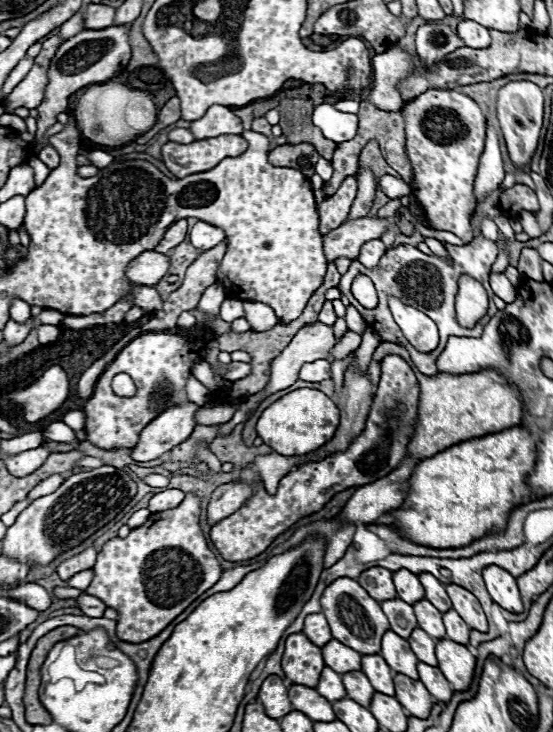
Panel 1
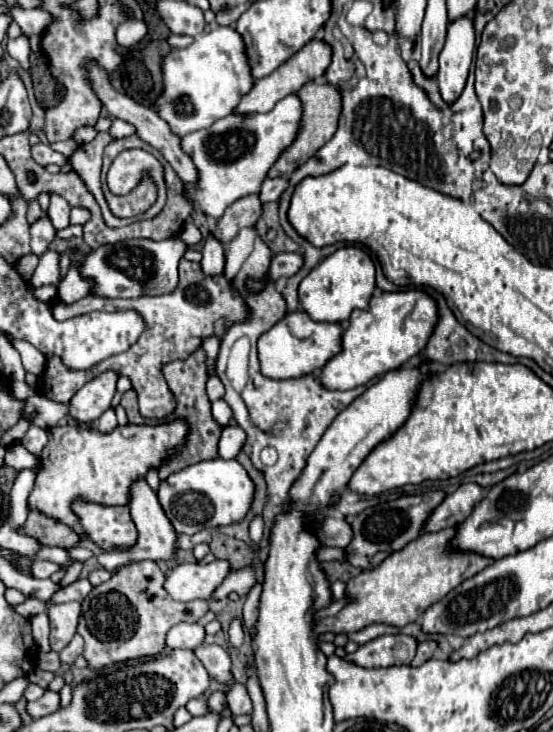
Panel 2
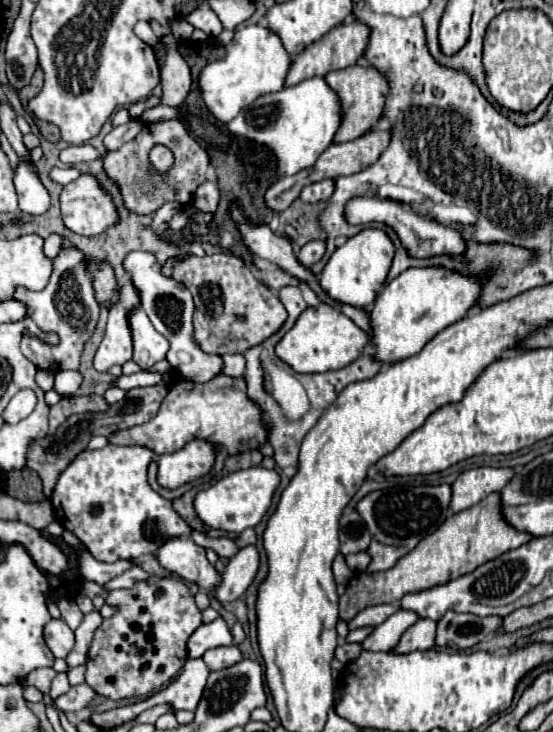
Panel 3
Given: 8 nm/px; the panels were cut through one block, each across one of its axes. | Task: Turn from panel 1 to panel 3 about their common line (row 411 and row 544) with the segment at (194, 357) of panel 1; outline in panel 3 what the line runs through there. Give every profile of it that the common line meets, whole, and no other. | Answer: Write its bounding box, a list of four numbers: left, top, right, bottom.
[52,444,190,562]

